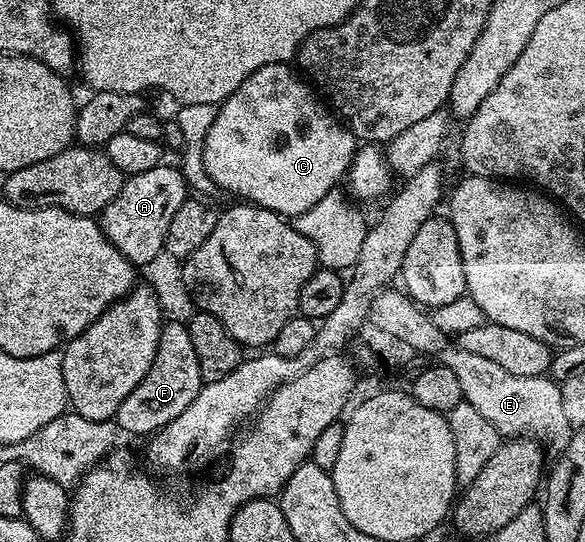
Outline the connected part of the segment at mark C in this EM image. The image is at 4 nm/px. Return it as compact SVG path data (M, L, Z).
M274 63L273 65L259 67L249 77L245 77L245 81L241 81L238 89L223 103L218 104L216 120L213 121L213 125L209 125L209 133L201 145L203 149L203 164L207 170L207 175L215 182L216 188L220 192L228 191L231 195L239 195L235 197L254 206L275 211L284 217L294 217L305 213L305 209L313 209L313 205L317 205L317 201L321 201L321 197L325 197L325 193L336 190L344 182L347 172L351 170L351 162L355 160L355 152L357 150L357 140L351 128L340 122L322 102L319 104L315 100L316 92L306 82L304 82L305 84L299 83L298 77L289 68L290 66L287 63Z

